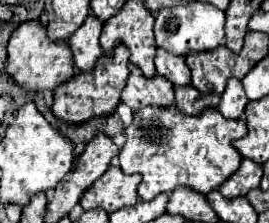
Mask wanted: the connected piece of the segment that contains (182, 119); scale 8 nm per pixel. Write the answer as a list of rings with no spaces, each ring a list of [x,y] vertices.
[[[147,105],[141,113],[133,113],[133,123],[125,127],[125,145],[119,151],[121,169],[125,173],[141,173],[139,197],[151,201],[159,193],[171,193],[175,187],[185,185],[203,195],[217,189],[231,177],[241,163],[241,155],[233,149],[233,139],[247,133],[243,119],[227,119],[217,109],[207,109],[201,117],[181,113],[175,105],[171,109],[157,109]]]

